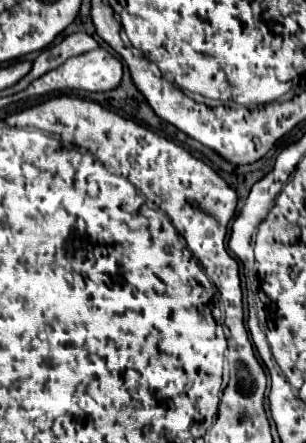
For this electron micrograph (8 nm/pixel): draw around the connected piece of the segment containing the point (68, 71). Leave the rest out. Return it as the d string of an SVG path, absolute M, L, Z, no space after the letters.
M94 49L80 57L70 57L64 65L60 65L60 69L36 79L32 87L38 95L62 89L110 91L118 87L120 79L122 63L106 49Z

